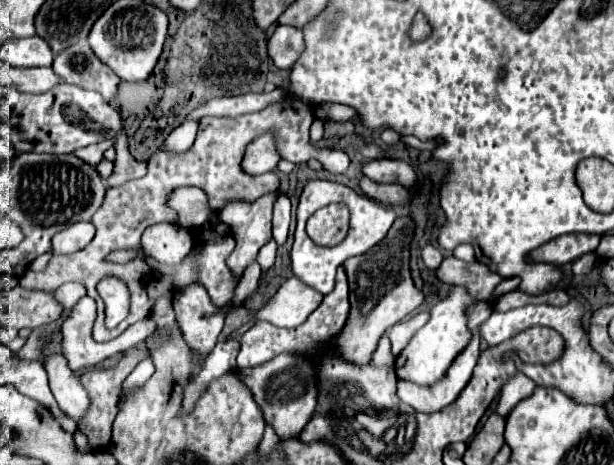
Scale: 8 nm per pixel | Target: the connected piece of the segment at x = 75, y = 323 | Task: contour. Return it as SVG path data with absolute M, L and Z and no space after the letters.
M80 299L72 313L68 313L62 323L64 333L64 357L72 371L82 371L102 363L114 351L110 351L110 343L96 343L90 335L90 321L96 319L96 303L94 299Z

